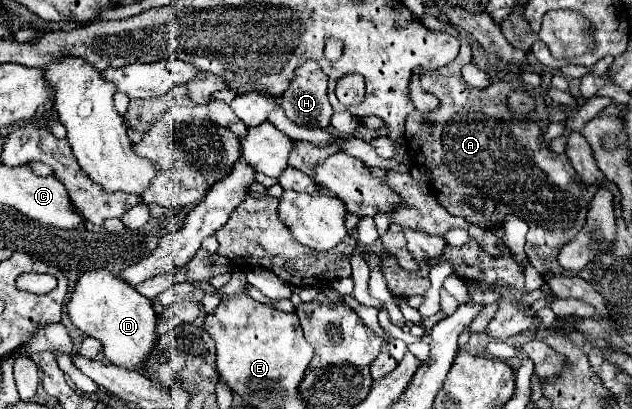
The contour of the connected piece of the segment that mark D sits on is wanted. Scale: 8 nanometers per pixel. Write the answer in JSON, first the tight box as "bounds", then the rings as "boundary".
{"bounds":[67,270,155,370],"boundary":[[[87,270],[79,276],[71,300],[67,304],[69,320],[87,336],[97,338],[103,344],[103,352],[109,362],[119,368],[139,370],[141,362],[149,356],[155,336],[155,312],[151,300],[141,296],[131,284],[107,270]]]}

